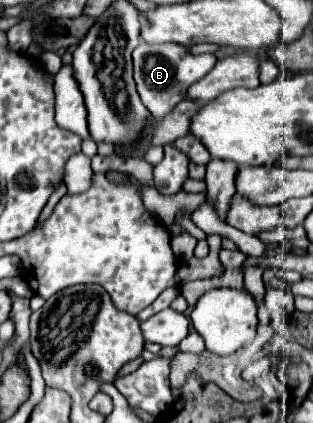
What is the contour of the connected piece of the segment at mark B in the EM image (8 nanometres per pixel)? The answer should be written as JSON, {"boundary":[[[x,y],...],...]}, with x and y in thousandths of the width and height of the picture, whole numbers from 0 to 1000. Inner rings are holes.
{"boundary":[[[444,104],[425,118],[425,156],[431,156],[431,194],[438,194],[438,217],[450,227],[450,241],[470,251],[470,260],[489,270],[495,284],[521,284],[559,246],[572,246],[610,199],[623,189],[642,189],[649,175],[661,175],[687,156],[693,137],[687,128],[610,128],[591,109],[578,104]]]}

